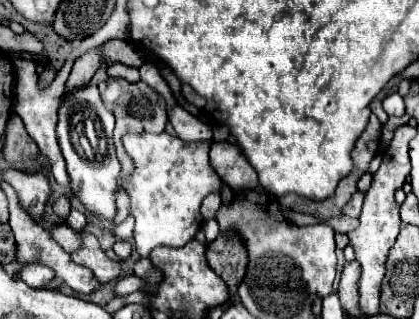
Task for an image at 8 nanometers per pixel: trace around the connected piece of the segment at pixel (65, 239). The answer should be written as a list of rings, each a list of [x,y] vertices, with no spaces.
[[[57,225],[53,231],[51,231],[51,235],[53,235],[53,239],[57,239],[57,243],[65,249],[65,251],[69,251],[69,253],[73,253],[73,251],[77,251],[79,247],[81,247],[81,231],[75,231],[75,229],[71,229],[71,227],[67,227],[67,225]]]

